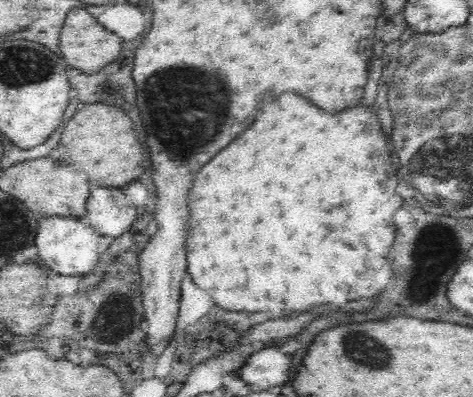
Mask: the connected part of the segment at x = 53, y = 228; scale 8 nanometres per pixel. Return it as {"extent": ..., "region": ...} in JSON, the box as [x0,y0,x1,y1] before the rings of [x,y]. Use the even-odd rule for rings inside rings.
{"extent":[35,216,113,276],"region":[[[47,216],[39,222],[35,246],[39,250],[39,258],[63,276],[87,274],[99,264],[100,256],[113,243],[113,236],[105,236],[94,231],[91,226],[85,226],[79,220],[63,218],[63,216]]]}

